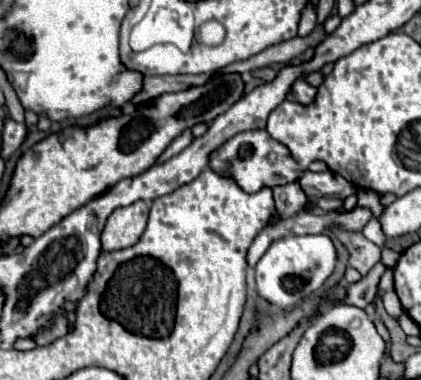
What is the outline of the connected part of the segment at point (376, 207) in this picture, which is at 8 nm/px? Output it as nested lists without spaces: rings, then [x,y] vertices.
[[[360,189],[357,196],[357,205],[371,209],[376,217],[383,213],[385,207],[380,203],[380,195],[375,191]]]

